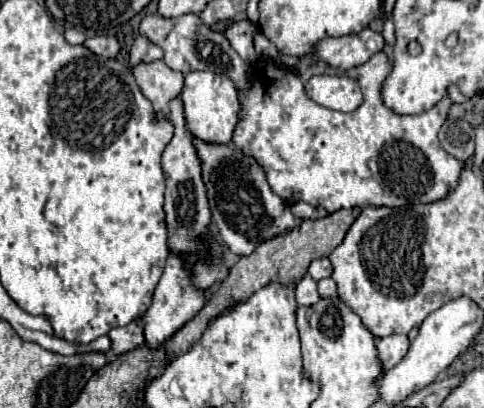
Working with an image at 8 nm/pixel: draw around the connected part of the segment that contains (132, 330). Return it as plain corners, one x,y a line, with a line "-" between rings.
140,318
122,326
122,328
112,328
110,330
110,340
112,340
112,352
116,356
122,356
126,352
136,350
138,346
144,344
144,336
142,336
142,322

